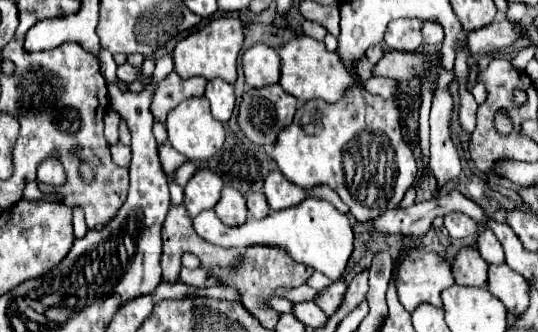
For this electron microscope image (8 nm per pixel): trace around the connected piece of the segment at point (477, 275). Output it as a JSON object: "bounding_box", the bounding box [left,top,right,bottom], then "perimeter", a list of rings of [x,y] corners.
{"bounding_box":[452,247,488,287],"perimeter":[[[460,247],[452,261],[452,273],[458,285],[482,287],[488,279],[488,263],[474,247]]]}

